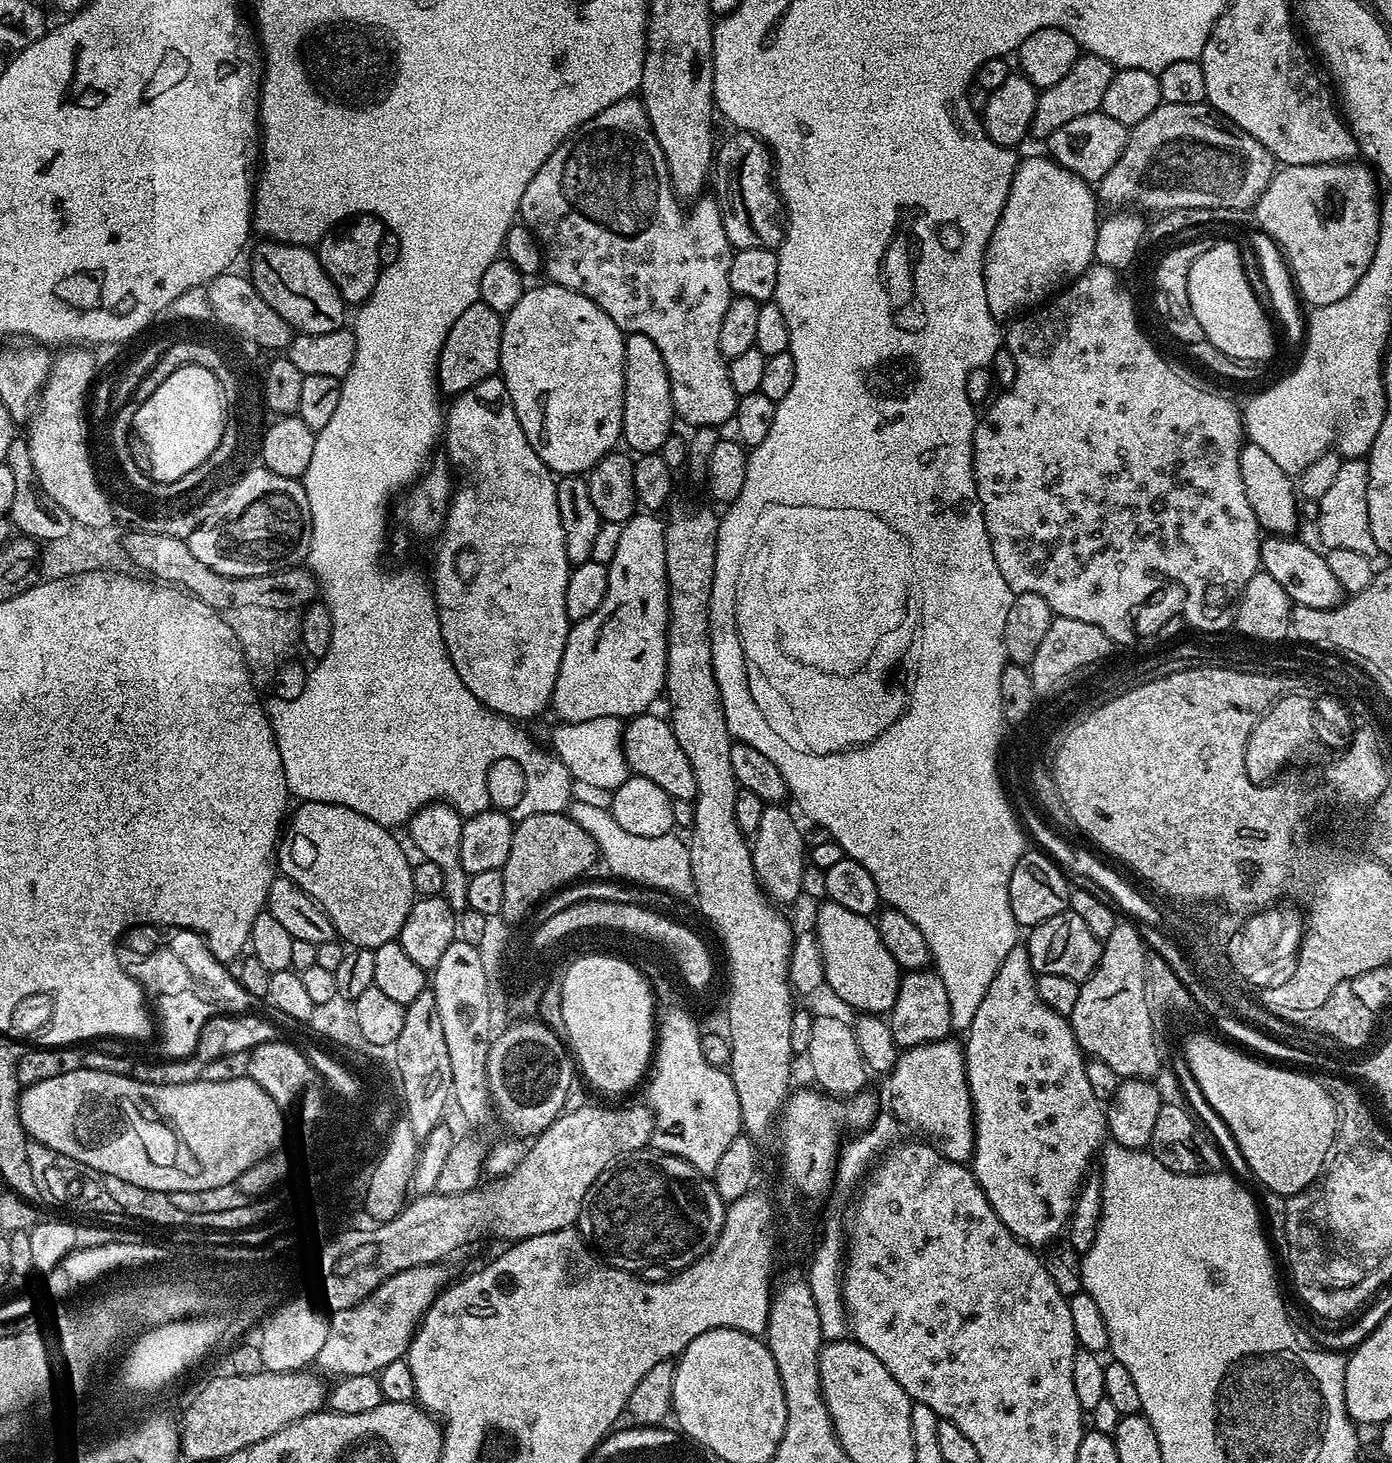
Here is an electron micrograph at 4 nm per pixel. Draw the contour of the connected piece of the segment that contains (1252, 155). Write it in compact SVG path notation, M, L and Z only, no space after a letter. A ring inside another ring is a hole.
M1161 102L1154 114L1131 125L1122 158L1118 158L1118 162L1114 162L1109 172L1098 181L1098 200L1101 205L1109 204L1112 210L1131 206L1136 210L1145 208L1149 214L1161 214L1175 208L1251 209L1262 190L1266 190L1277 167L1277 161L1273 160L1270 150L1266 150L1258 138L1250 138L1246 130L1234 126L1234 122L1215 112L1207 103Z

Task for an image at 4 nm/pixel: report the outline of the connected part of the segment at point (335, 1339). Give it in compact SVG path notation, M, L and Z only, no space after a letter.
M439 1262L402 1270L386 1278L386 1282L362 1298L362 1302L332 1312L328 1316L326 1346L318 1350L315 1367L321 1373L329 1372L332 1378L339 1378L354 1374L376 1374L381 1368L390 1366L390 1362L401 1359L407 1353L412 1336L420 1327L420 1321L428 1313L428 1307L450 1283L444 1267Z

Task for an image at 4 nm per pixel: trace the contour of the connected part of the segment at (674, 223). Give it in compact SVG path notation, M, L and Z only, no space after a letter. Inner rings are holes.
M629 98L614 102L614 106L606 106L602 114L590 118L583 126L577 128L571 136L560 143L558 150L542 162L538 174L530 178L530 186L526 186L526 194L522 194L520 203L519 219L525 228L535 234L540 242L540 251L544 254L543 275L551 283L580 292L586 298L590 298L597 304L606 315L618 325L621 332L631 334L641 332L658 346L658 354L662 354L662 362L666 362L666 370L670 378L670 390L672 391L672 410L677 417L680 416L686 423L692 424L693 429L715 428L724 426L736 415L736 401L738 399L734 386L730 386L728 377L728 361L718 350L718 330L722 330L722 318L726 318L726 310L733 298L730 286L730 262L732 261L733 246L726 238L724 223L720 217L720 206L715 199L700 198L691 205L692 217L687 220L681 201L672 189L672 180L668 177L668 167L664 161L662 150L654 138L651 128L648 126L648 115L644 113L644 105L639 99Z

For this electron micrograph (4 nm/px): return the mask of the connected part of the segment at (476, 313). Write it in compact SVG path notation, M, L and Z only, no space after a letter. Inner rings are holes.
M479 302L472 304L470 310L450 326L450 334L446 334L436 367L436 383L441 393L448 395L449 392L449 397L455 398L470 390L470 386L478 386L478 382L499 373L503 329L501 313Z

